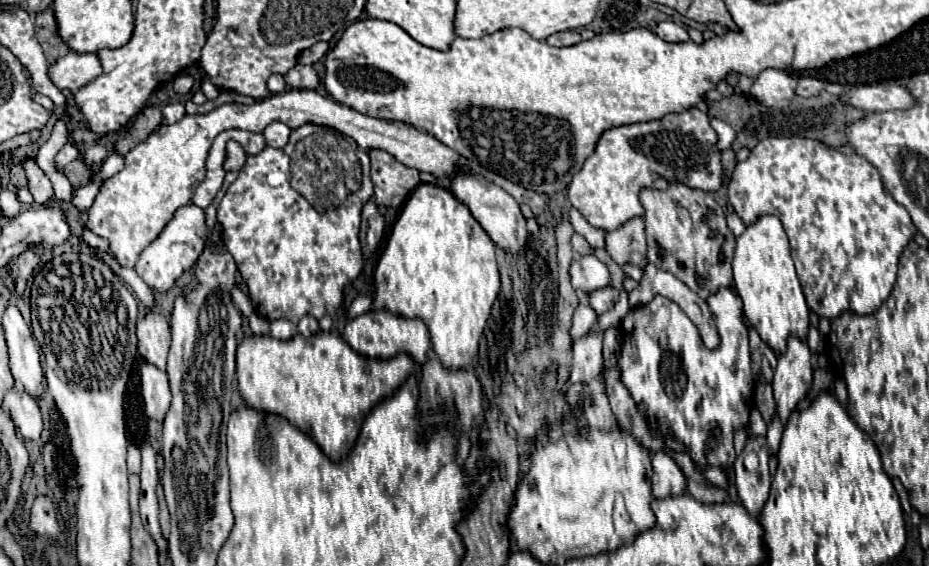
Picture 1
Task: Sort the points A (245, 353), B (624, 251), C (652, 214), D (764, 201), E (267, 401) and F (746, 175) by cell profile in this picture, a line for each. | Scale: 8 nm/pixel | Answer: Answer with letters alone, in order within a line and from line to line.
A E
B
C
D F

